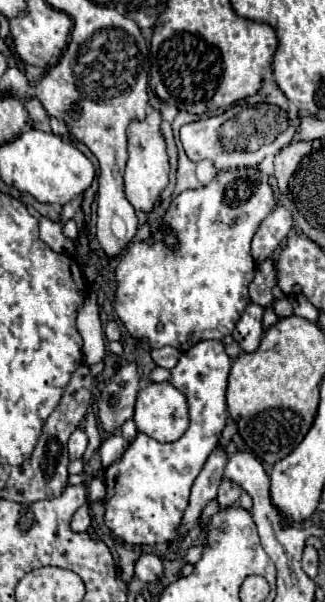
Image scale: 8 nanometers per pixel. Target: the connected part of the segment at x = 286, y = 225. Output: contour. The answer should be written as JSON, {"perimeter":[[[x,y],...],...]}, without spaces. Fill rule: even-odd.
{"perimeter":[[[279,206],[275,208],[259,226],[259,230],[255,232],[253,240],[251,240],[251,254],[257,262],[263,262],[265,258],[269,258],[273,254],[273,250],[281,244],[283,238],[287,238],[287,234],[293,228],[293,216],[287,208]]]}

